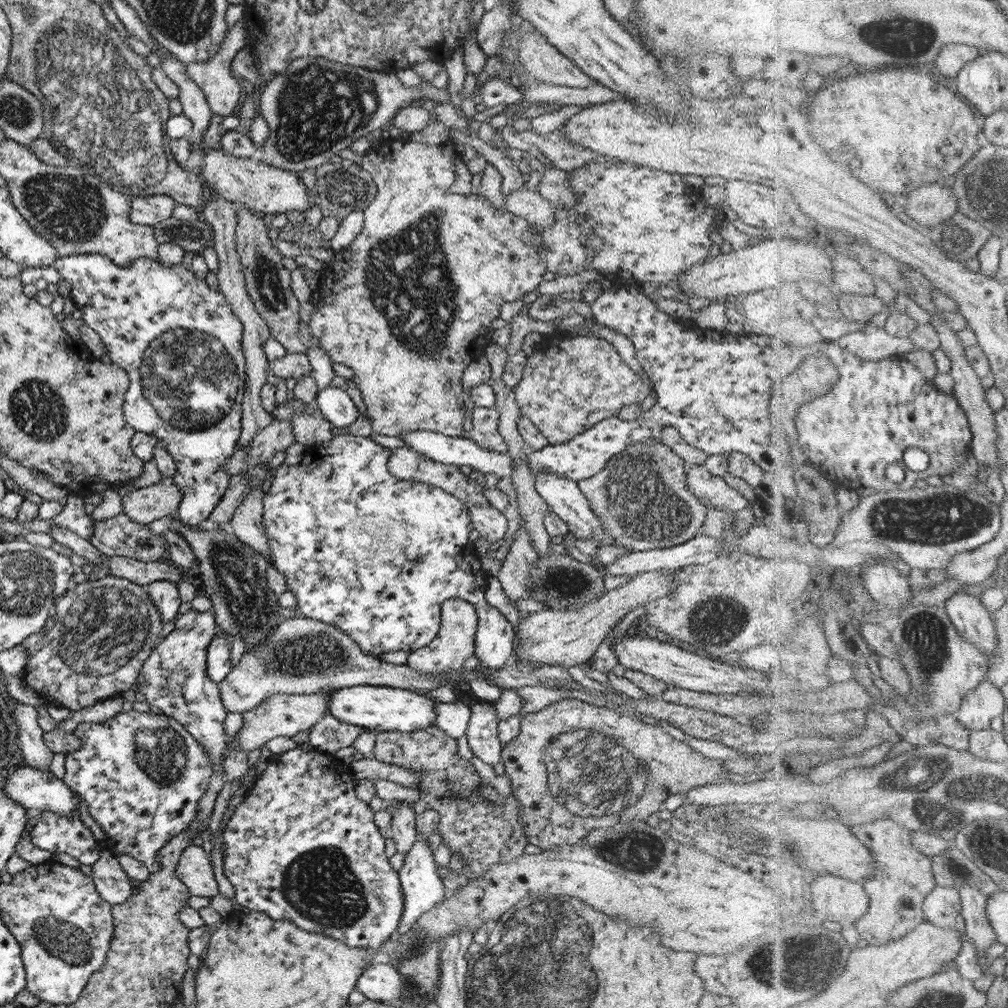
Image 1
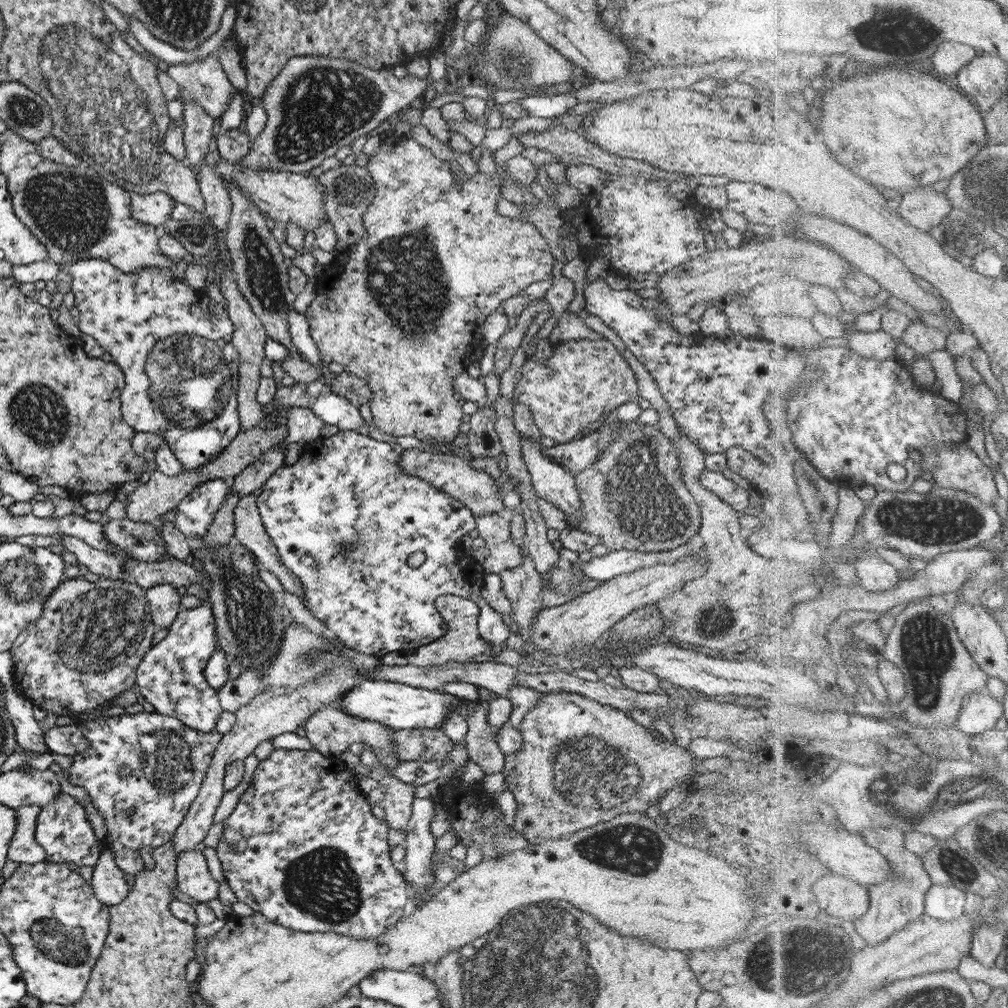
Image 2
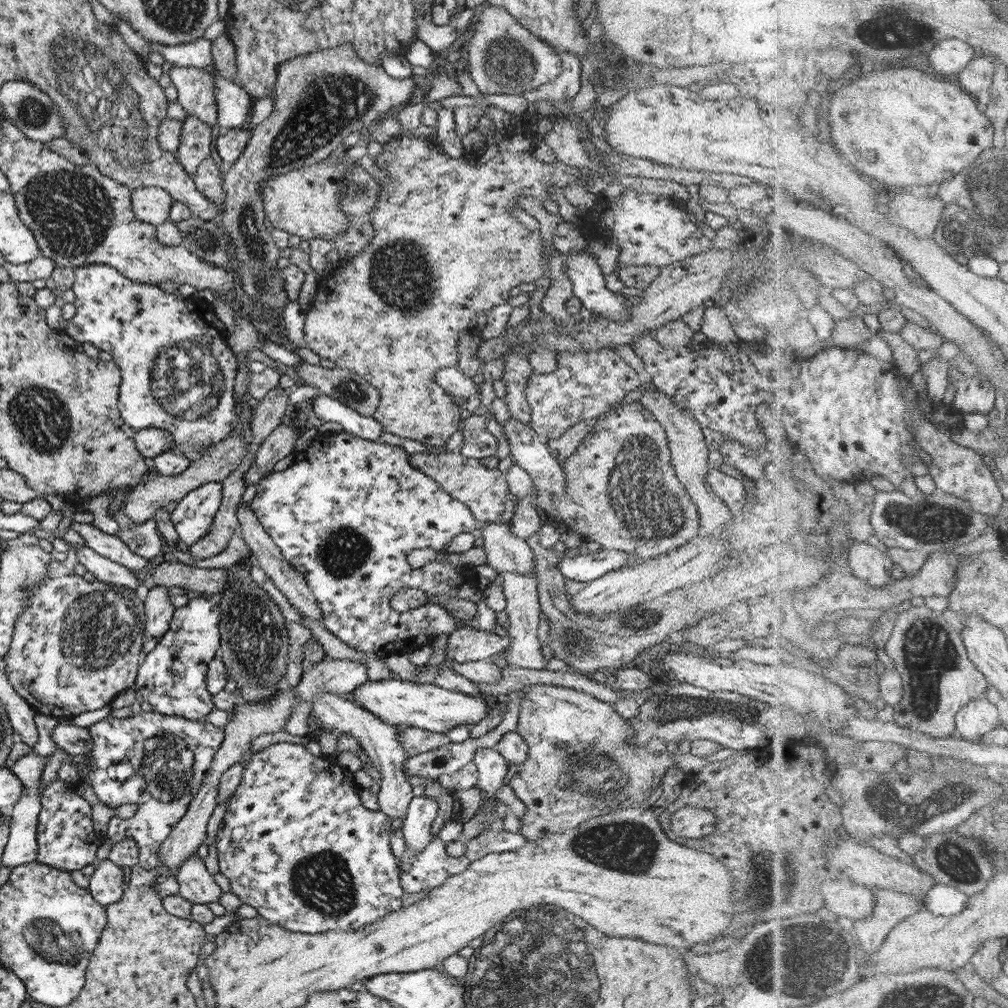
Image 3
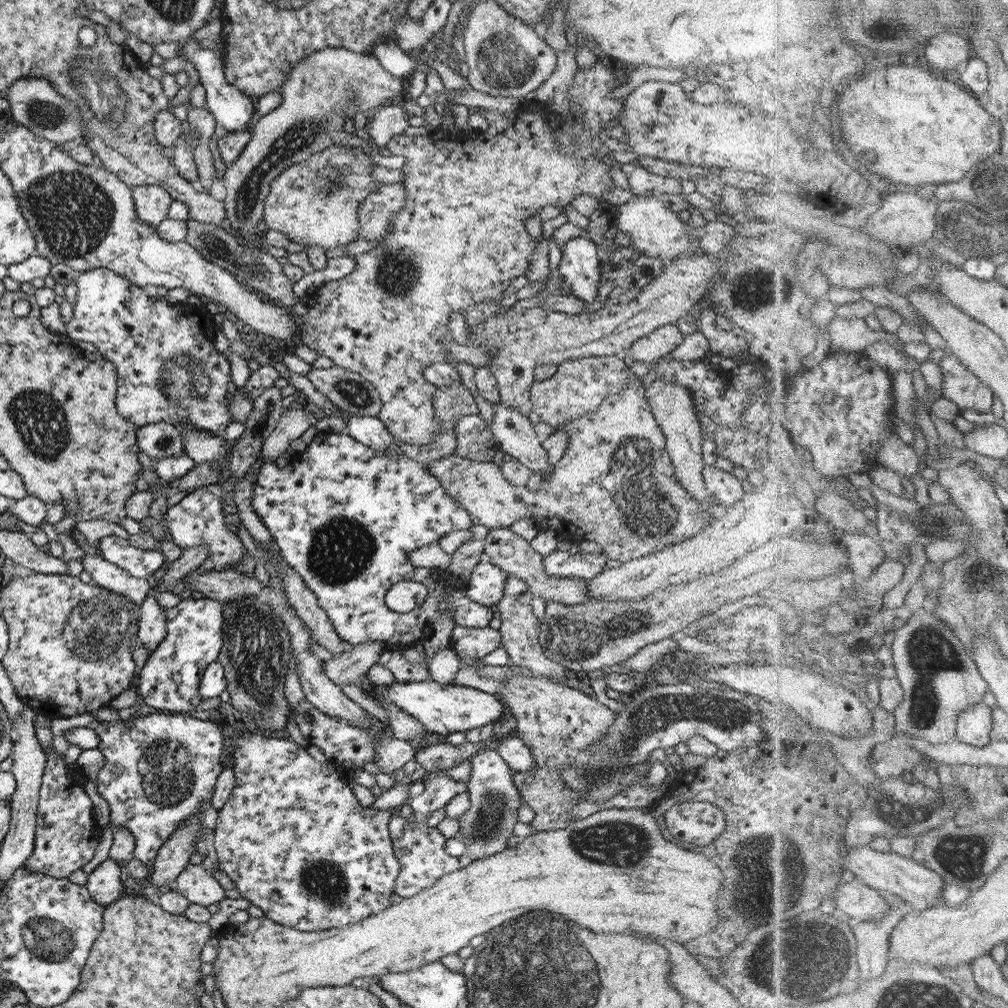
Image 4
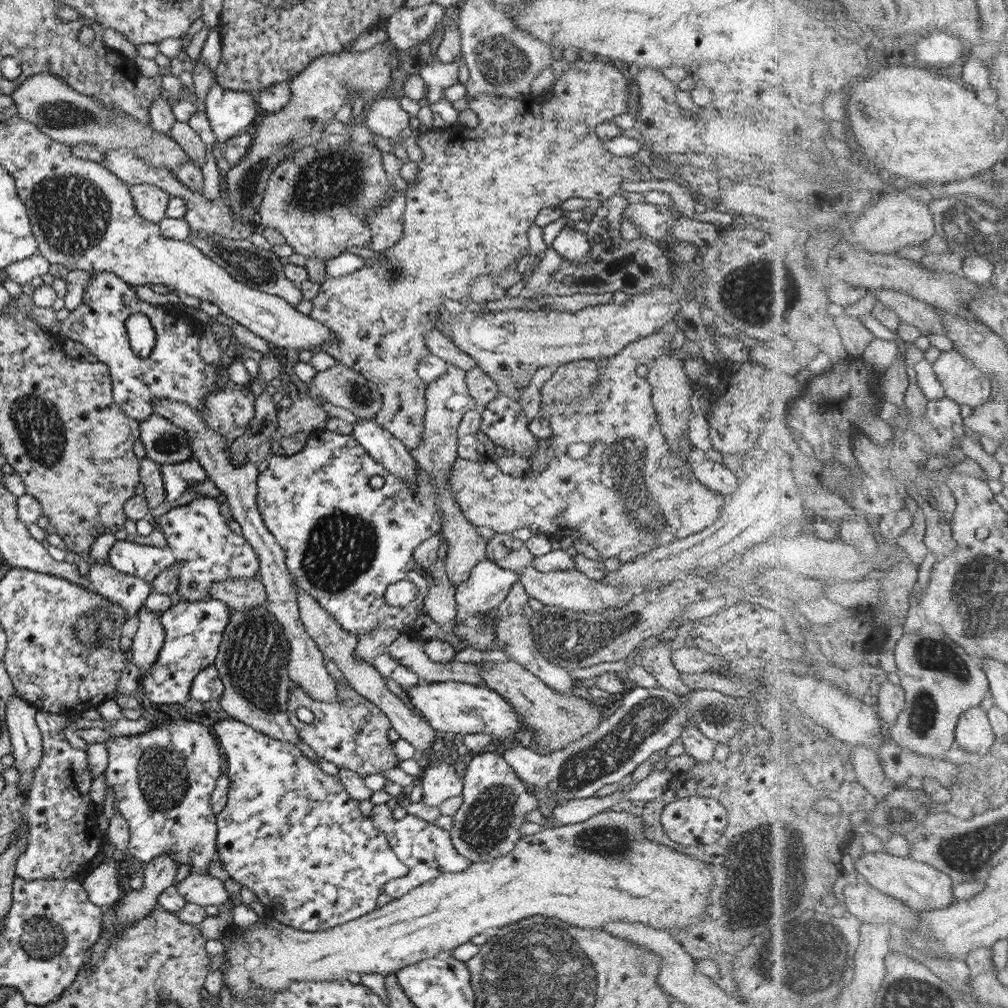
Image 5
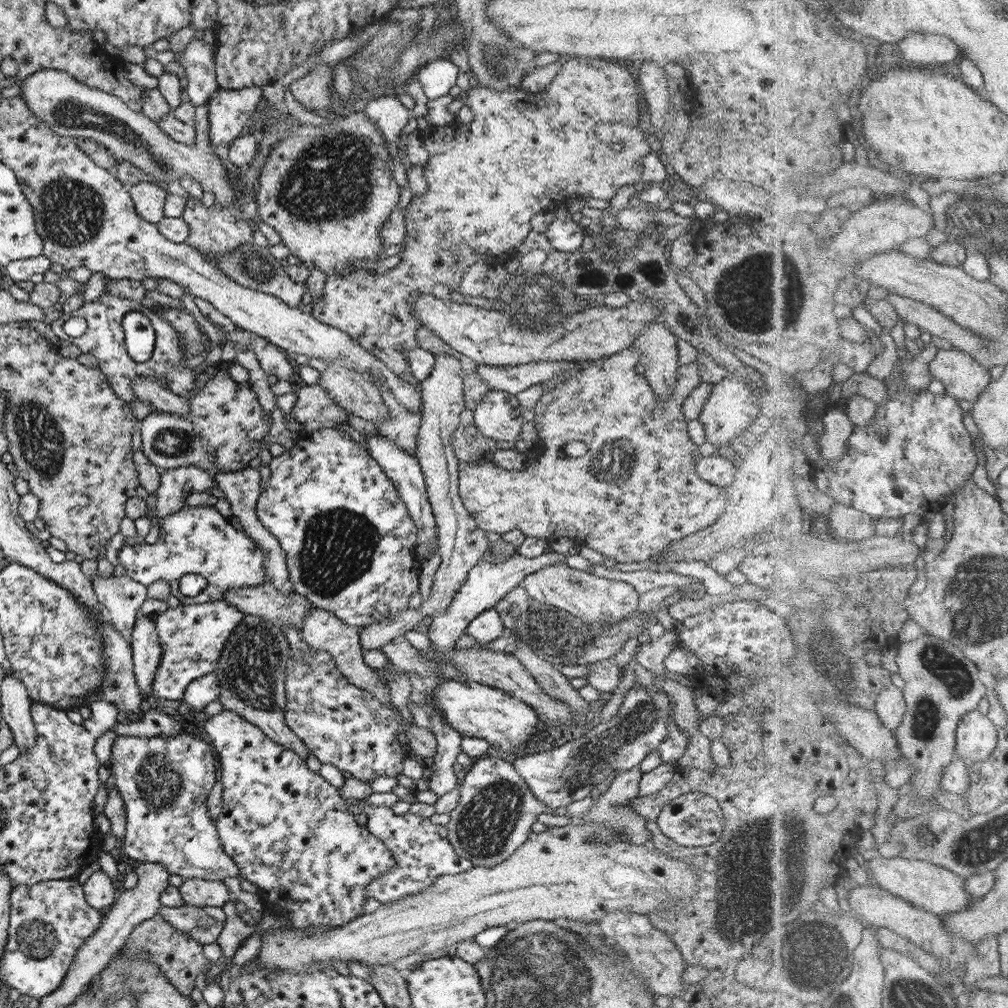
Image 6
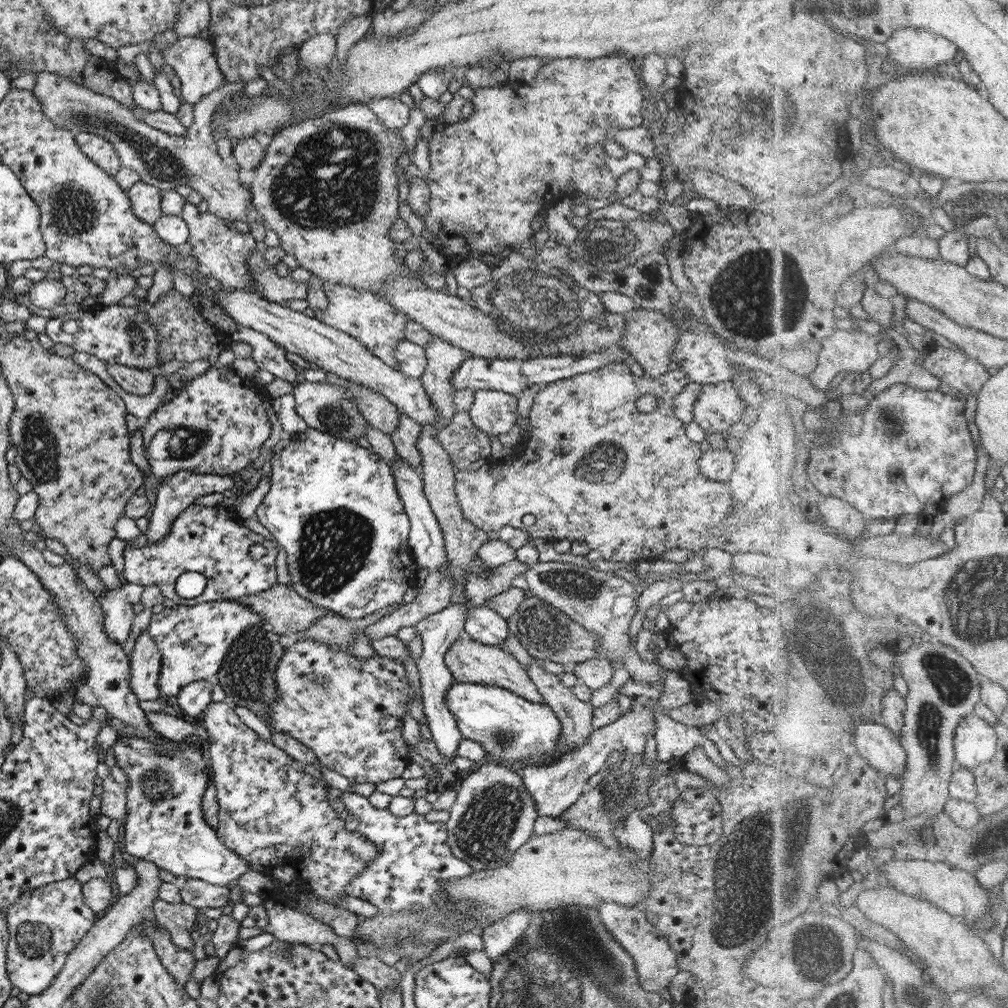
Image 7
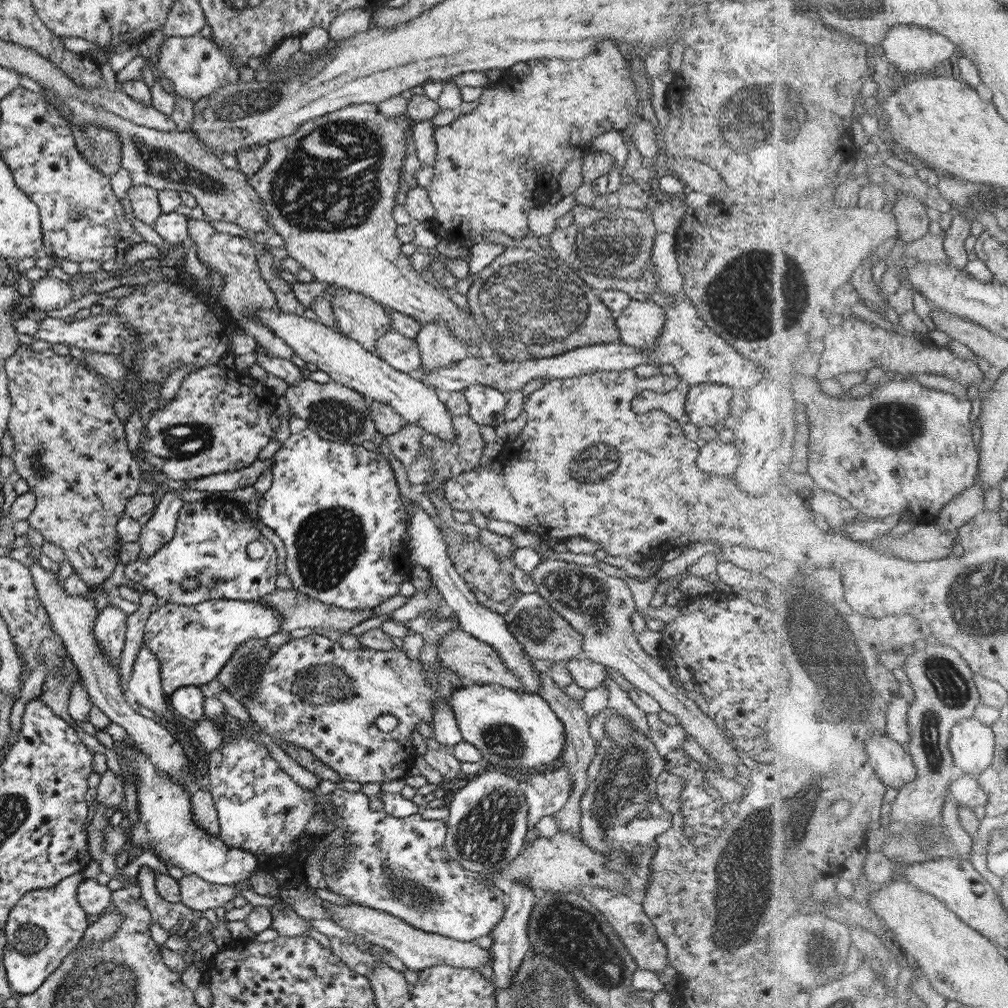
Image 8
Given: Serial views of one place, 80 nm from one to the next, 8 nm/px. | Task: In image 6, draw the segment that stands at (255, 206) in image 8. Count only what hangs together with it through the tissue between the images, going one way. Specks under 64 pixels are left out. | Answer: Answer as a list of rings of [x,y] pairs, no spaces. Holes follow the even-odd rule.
[[[41,70],[35,72],[33,75],[24,79],[20,83],[19,96],[27,105],[27,109],[33,113],[33,117],[37,121],[41,121],[49,131],[53,131],[55,135],[68,136],[68,138],[89,138],[93,142],[104,146],[109,153],[117,161],[127,161],[133,166],[136,166],[140,171],[145,174],[151,175],[151,184],[159,187],[159,182],[165,182],[165,186],[169,186],[169,182],[175,180],[197,180],[201,186],[201,192],[212,193],[214,200],[213,205],[221,207],[233,212],[229,204],[236,202],[237,194],[233,190],[233,185],[229,184],[227,180],[227,173],[225,167],[219,163],[219,157],[215,155],[213,149],[207,147],[209,143],[209,122],[207,121],[207,105],[201,104],[197,110],[198,113],[191,122],[195,129],[195,140],[193,144],[179,144],[175,140],[171,140],[169,136],[165,135],[156,124],[143,116],[143,114],[133,112],[127,109],[125,104],[118,100],[115,96],[100,92],[85,85],[77,83],[71,79],[65,72],[55,70]]]

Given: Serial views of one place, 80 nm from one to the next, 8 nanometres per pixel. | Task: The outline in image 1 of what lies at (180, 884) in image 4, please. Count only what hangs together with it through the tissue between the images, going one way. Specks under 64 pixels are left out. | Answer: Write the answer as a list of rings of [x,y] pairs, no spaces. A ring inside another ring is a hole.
[[[188,844],[179,855],[175,876],[187,887],[191,896],[210,898],[218,893],[210,860],[200,846]]]

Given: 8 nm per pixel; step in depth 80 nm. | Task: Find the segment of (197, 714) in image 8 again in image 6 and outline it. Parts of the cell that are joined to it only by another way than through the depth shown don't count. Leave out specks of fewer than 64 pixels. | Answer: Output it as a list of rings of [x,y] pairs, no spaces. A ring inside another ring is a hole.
[[[213,673],[192,680],[182,694],[183,710],[201,711],[206,704],[216,700],[220,693],[218,680]]]

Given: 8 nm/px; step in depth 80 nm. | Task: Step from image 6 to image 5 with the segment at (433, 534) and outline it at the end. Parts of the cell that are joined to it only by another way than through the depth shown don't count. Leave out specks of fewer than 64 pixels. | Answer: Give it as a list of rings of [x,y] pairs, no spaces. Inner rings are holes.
[[[357,419],[352,424],[351,435],[371,458],[406,485],[414,484],[418,479],[417,464],[406,446],[381,428],[374,419]]]

